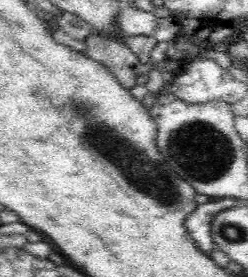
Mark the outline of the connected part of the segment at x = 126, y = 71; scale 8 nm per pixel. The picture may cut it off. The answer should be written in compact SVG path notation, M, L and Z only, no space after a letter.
M99 32L91 33L83 42L86 55L94 62L102 64L121 86L129 89L137 85L137 77L151 69L124 43L116 42Z

